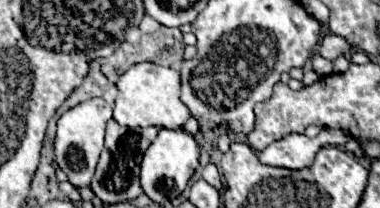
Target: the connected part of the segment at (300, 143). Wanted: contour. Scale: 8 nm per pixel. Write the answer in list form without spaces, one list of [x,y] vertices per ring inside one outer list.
[[[324,129],[314,139],[310,139],[306,135],[292,133],[290,137],[284,137],[282,141],[274,141],[274,145],[268,145],[264,151],[260,151],[258,159],[264,165],[272,165],[272,167],[306,169],[312,165],[318,149],[322,149],[324,145],[330,143],[328,139],[348,139],[348,133]]]

